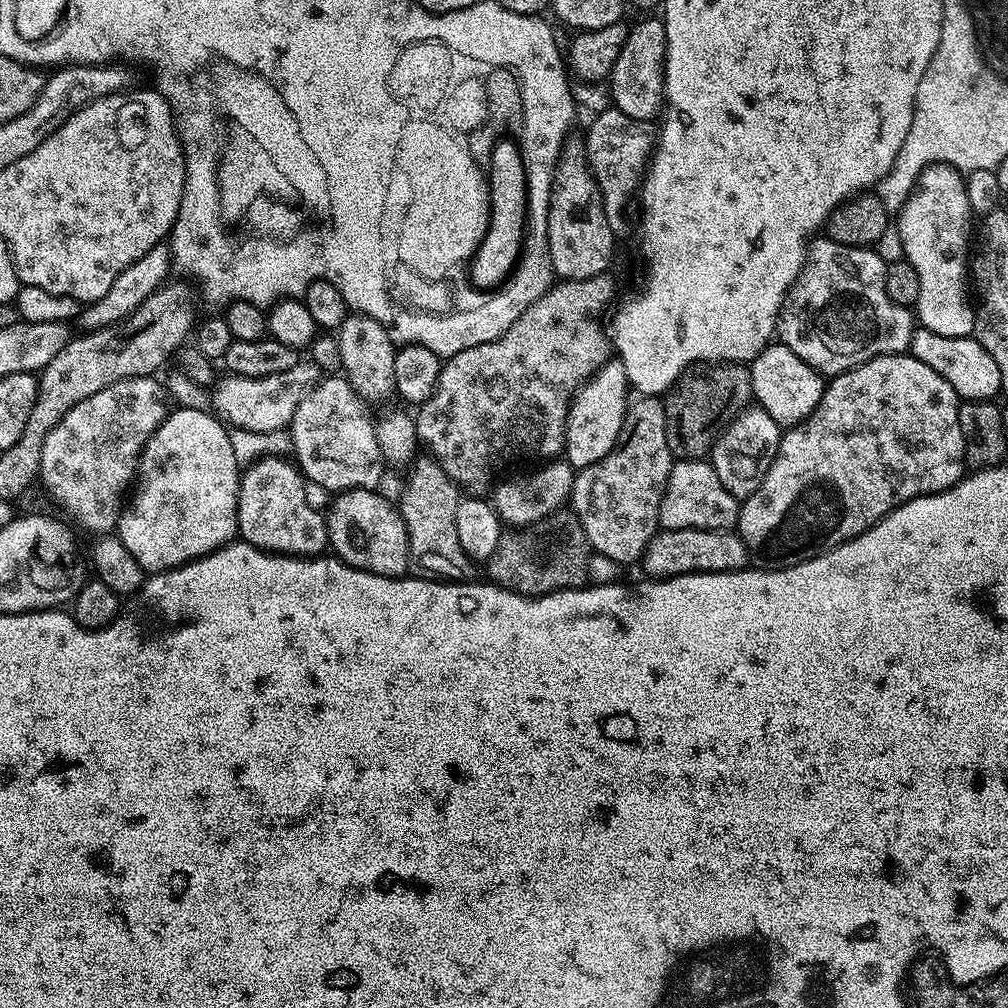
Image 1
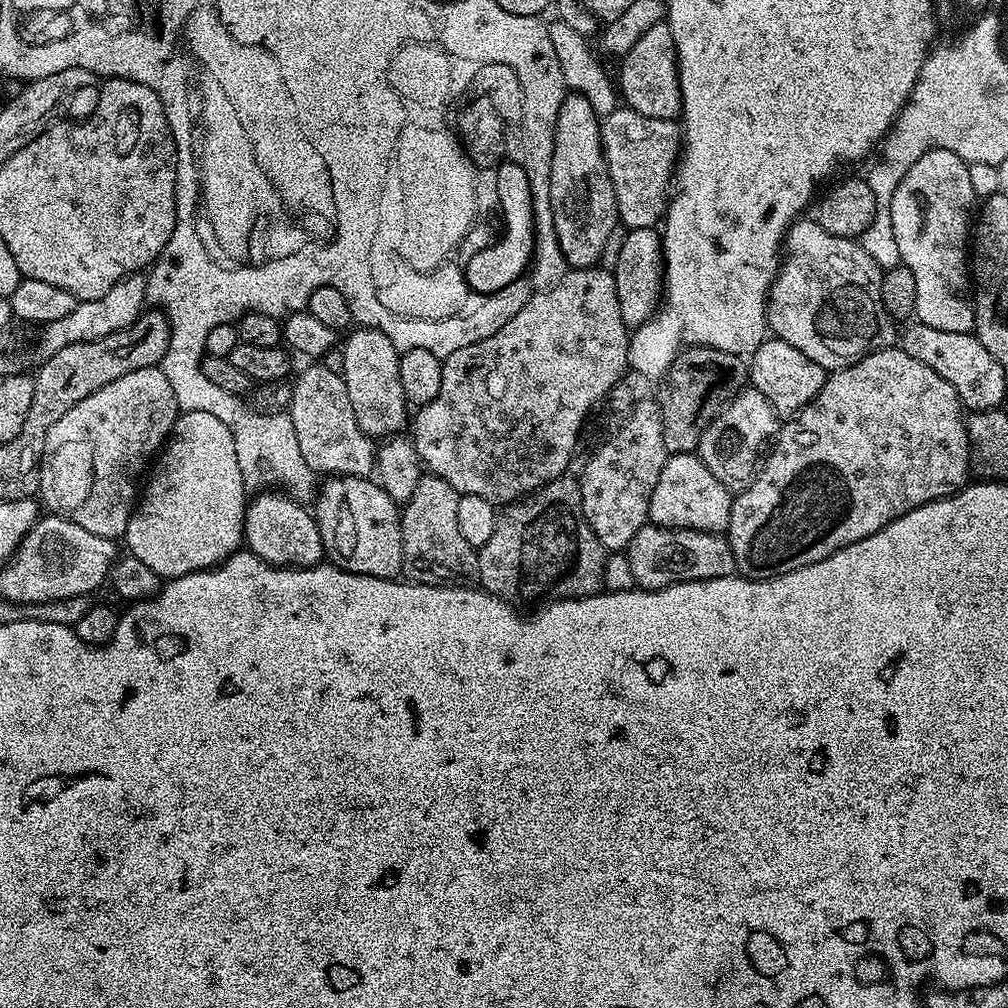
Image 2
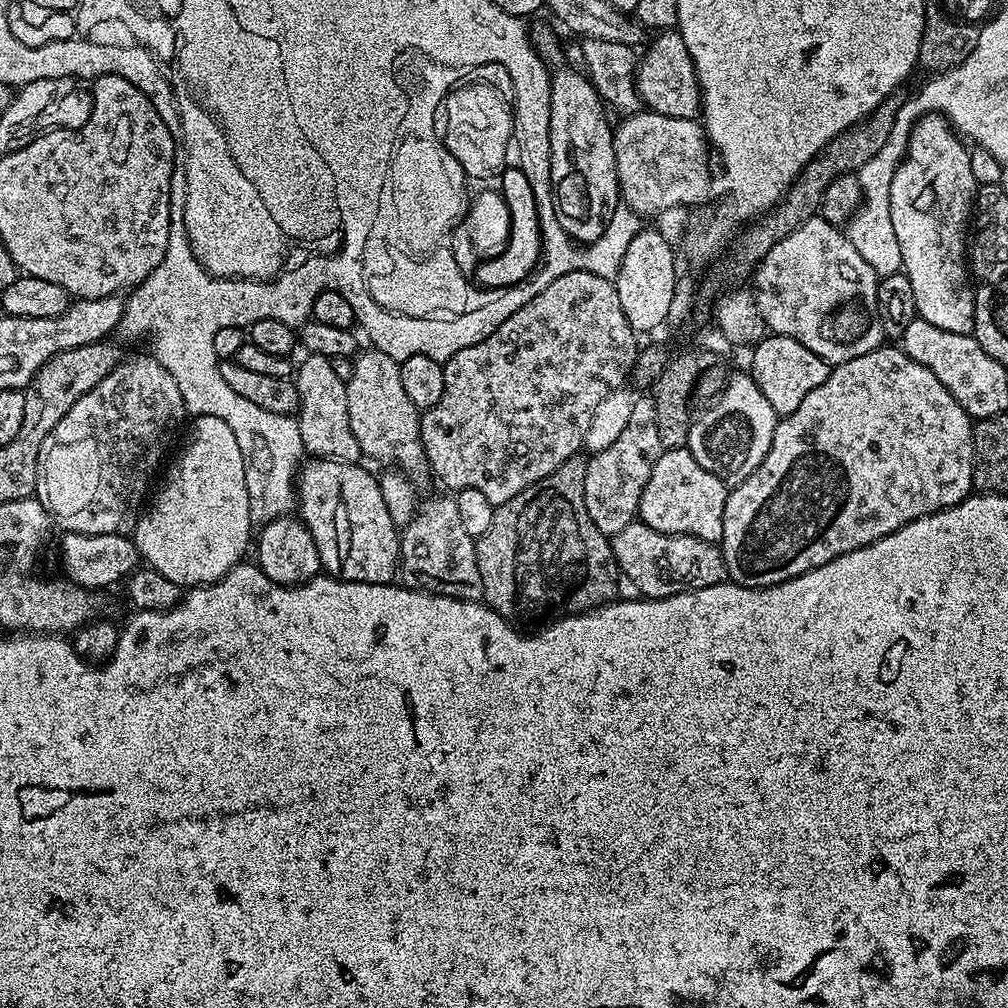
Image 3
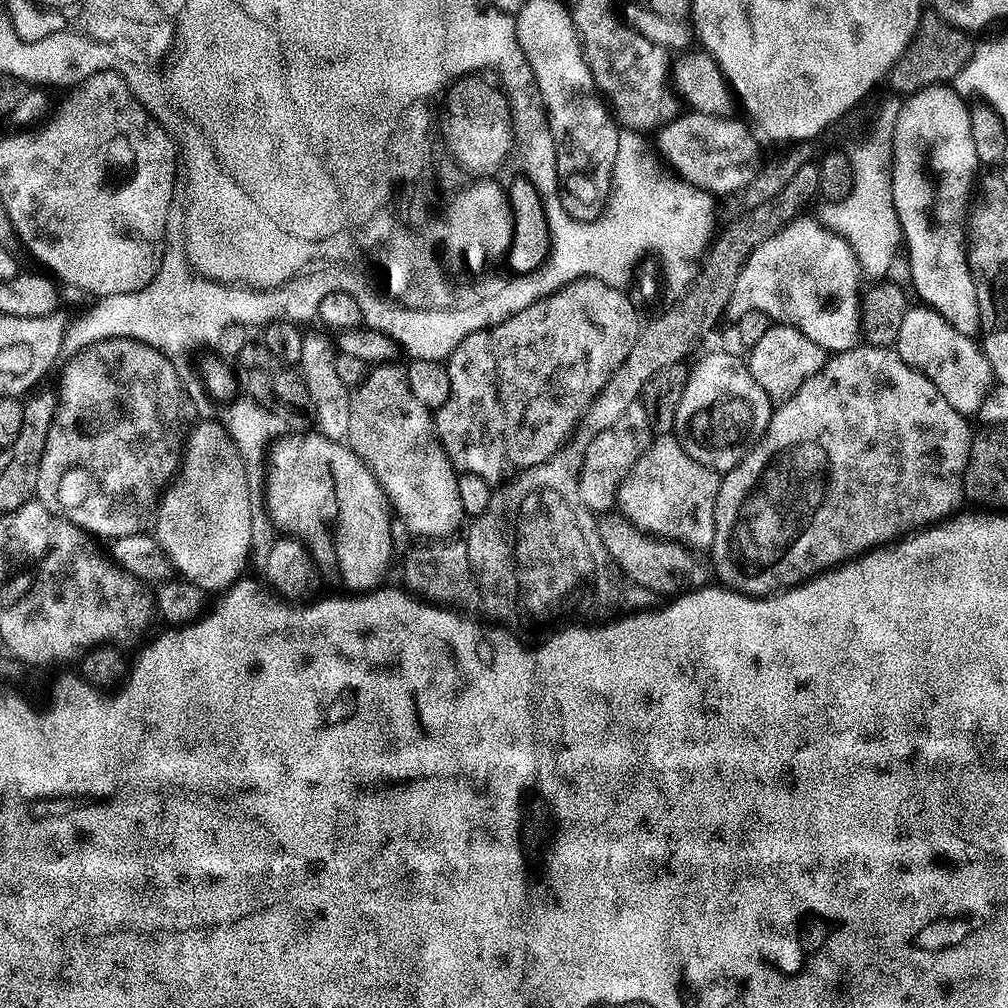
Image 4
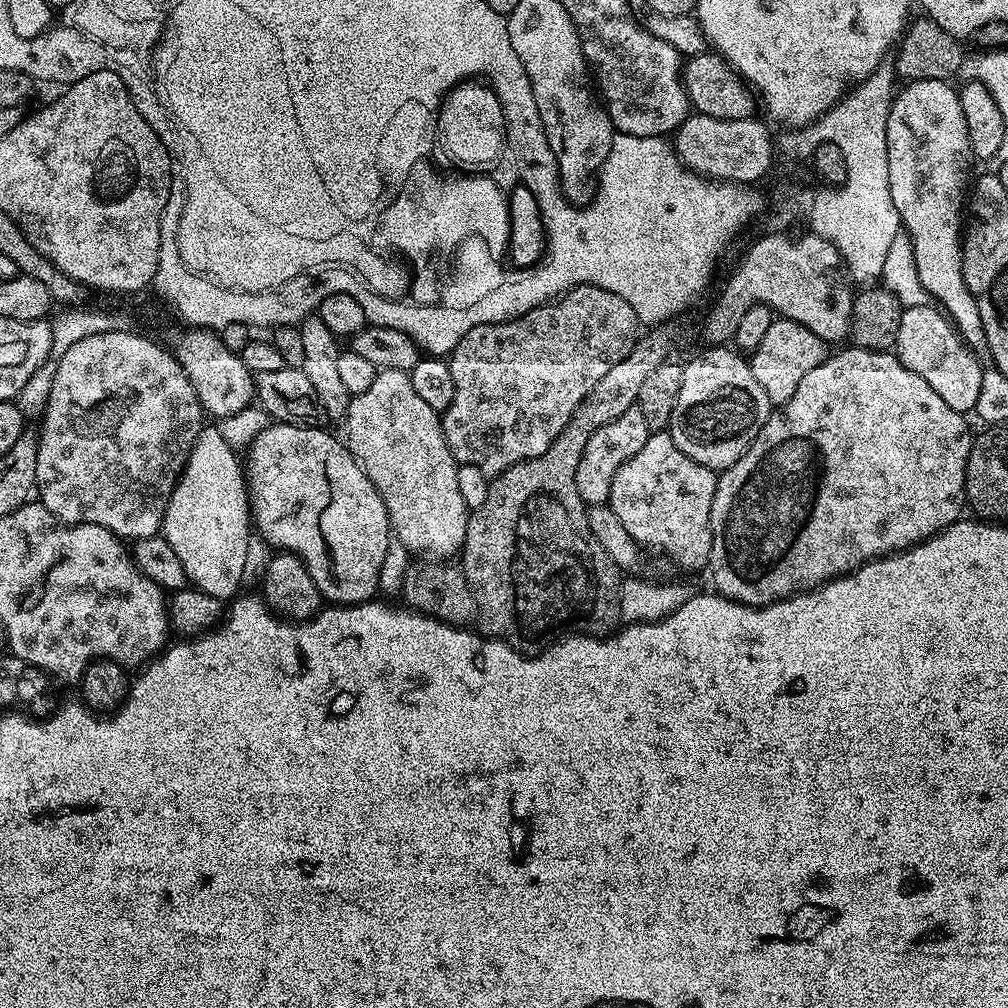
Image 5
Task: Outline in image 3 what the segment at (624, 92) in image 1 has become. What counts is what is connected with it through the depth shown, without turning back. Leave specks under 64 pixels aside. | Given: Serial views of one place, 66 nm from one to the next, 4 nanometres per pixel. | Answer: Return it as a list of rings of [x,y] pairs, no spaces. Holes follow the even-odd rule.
[[[664,30],[653,36],[656,37],[653,38],[652,45],[650,40],[636,65],[635,84],[643,107],[670,118],[697,119],[702,112],[700,83],[696,77],[696,67],[690,58],[690,50],[686,50],[686,42],[682,42],[682,34],[678,30]]]

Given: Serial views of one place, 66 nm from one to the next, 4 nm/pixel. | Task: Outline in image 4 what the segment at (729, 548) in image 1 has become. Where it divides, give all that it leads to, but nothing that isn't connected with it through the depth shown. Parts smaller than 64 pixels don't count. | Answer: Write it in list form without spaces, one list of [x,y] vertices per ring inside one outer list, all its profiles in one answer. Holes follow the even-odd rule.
[[[604,518],[599,521],[602,546],[606,546],[606,554],[610,554],[613,565],[615,565],[623,575],[625,572],[625,574],[629,576],[627,579],[631,581],[631,583],[655,592],[657,597],[660,598],[664,598],[664,596],[672,598],[677,594],[687,594],[709,587],[708,579],[710,581],[713,579],[714,569],[705,557],[704,560],[700,557],[703,555],[701,555],[699,551],[693,550],[674,540],[665,540],[663,538],[650,536],[638,526],[631,524],[629,520],[623,518],[617,518],[617,520],[608,519],[612,518]]]

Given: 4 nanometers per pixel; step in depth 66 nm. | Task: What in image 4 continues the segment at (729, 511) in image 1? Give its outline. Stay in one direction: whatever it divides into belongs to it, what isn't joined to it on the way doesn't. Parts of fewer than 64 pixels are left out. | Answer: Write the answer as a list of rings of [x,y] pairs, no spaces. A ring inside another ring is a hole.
[[[660,434],[645,450],[632,473],[624,479],[618,497],[618,508],[619,511],[624,511],[621,512],[623,519],[629,520],[650,536],[674,540],[693,550],[708,550],[714,542],[714,506],[718,502],[720,477],[721,473],[690,458],[690,454],[681,446],[675,435]]]

